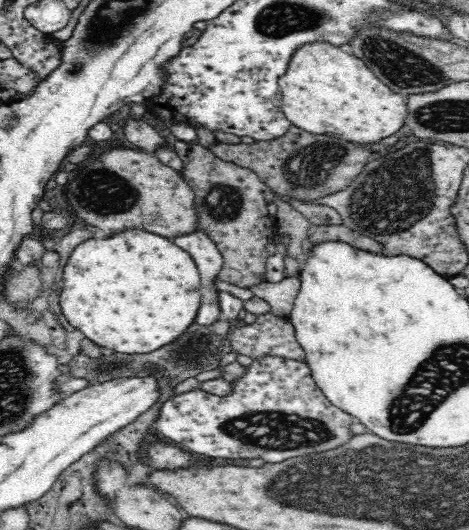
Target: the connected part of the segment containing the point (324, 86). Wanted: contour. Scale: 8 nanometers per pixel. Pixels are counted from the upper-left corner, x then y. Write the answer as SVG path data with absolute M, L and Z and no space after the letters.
M314 42L304 44L292 54L290 66L280 82L282 112L288 122L308 134L332 136L348 140L358 146L372 146L394 132L398 132L408 116L408 100L386 88L360 58L350 54L346 48Z

